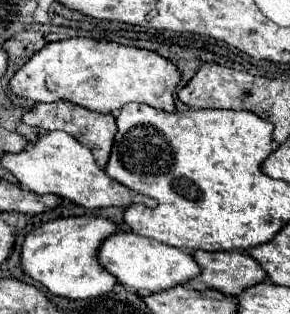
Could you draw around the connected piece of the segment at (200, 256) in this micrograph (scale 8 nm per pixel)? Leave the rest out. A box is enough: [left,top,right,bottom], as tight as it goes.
[184,251,264,295]

